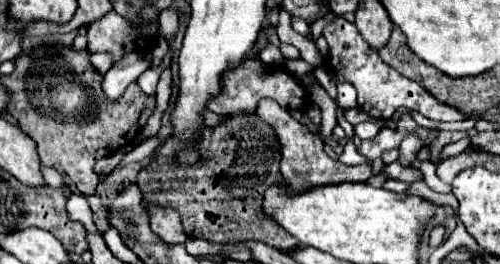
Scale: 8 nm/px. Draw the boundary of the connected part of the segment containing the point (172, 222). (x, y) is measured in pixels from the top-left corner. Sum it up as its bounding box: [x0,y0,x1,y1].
[151,206,187,244]

